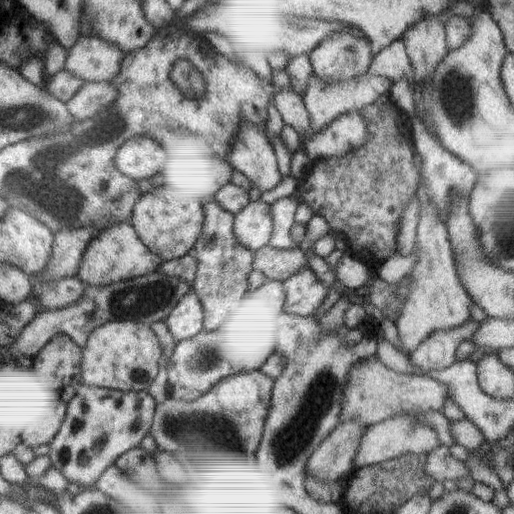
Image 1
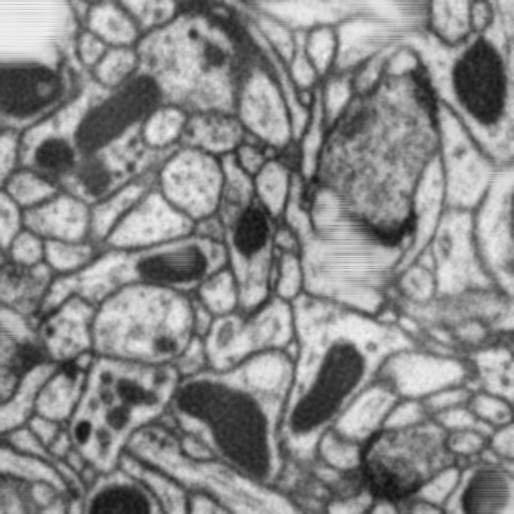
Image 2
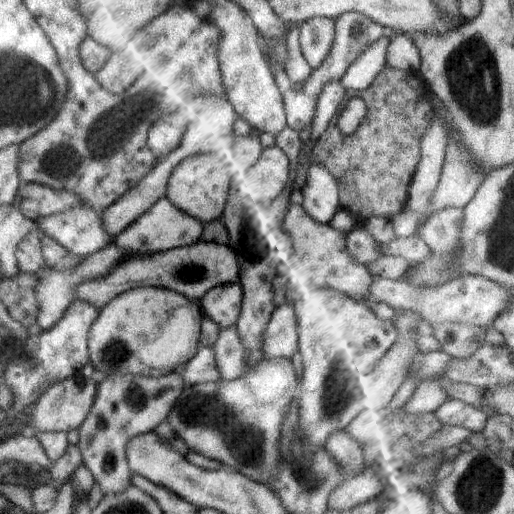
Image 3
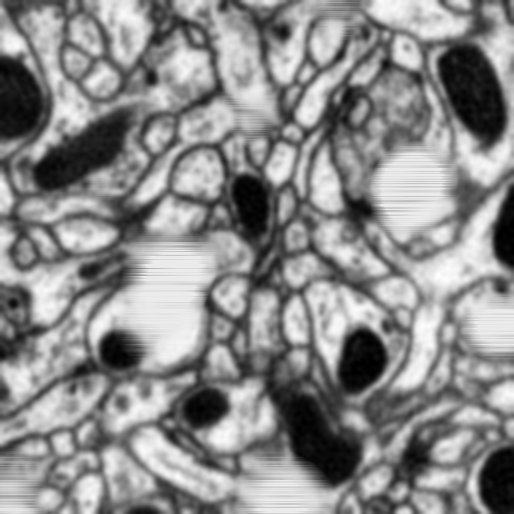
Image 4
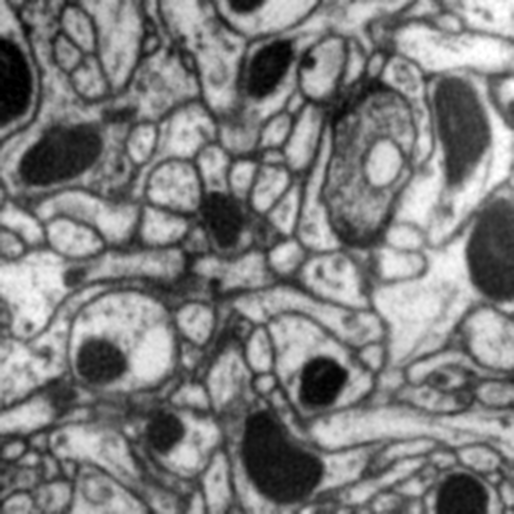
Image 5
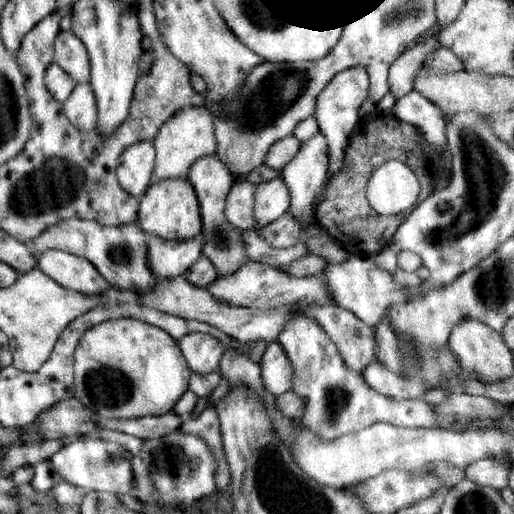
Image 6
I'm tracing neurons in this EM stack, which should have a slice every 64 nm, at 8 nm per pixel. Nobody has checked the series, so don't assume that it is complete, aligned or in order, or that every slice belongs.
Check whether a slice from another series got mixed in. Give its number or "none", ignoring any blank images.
none

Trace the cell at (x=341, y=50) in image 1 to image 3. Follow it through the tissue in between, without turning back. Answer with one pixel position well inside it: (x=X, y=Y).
(x=354, y=33)

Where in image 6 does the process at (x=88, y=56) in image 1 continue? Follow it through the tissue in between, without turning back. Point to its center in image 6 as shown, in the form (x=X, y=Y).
(x=70, y=54)

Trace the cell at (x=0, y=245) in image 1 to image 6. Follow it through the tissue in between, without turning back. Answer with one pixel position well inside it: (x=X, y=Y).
(x=67, y=271)

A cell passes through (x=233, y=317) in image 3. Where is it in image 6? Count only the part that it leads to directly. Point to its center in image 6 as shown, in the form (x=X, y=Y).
(x=202, y=353)

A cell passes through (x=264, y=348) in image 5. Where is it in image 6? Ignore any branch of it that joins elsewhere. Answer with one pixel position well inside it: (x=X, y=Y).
(x=276, y=373)

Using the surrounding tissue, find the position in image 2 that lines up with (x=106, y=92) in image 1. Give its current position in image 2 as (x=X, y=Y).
(x=134, y=61)

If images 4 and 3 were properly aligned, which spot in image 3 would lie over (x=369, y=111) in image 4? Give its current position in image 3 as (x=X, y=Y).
(x=364, y=113)

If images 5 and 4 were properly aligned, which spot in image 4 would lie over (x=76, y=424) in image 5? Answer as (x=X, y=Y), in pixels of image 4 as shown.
(x=103, y=418)

